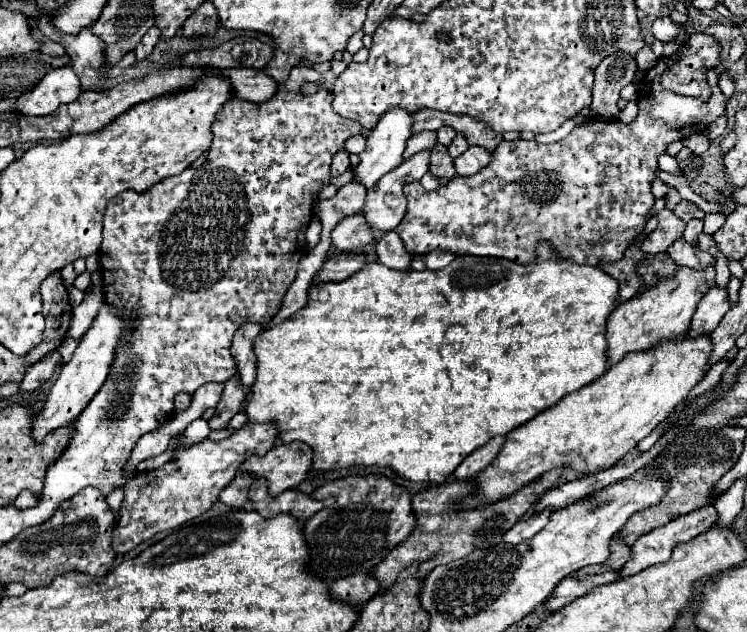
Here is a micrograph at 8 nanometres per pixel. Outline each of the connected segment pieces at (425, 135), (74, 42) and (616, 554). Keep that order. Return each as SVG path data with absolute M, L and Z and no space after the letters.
M422 131L414 134L407 147L405 147L405 153L403 153L403 159L409 159L413 157L415 153L421 153L421 151L431 151L437 143L436 131Z
M49 13L37 17L35 25L45 37L49 37L51 41L61 43L65 47L67 55L73 59L73 71L81 79L83 89L101 91L101 87L107 81L105 77L99 77L99 69L101 69L101 63L103 63L103 43L101 43L101 39L95 39L95 35L89 29L81 31L77 37L61 33L53 27Z
M613 539L611 543L611 555L605 563L601 565L593 565L593 567L583 567L581 571L573 573L575 579L583 579L583 577L589 577L589 575L597 575L597 573L605 573L605 571L617 571L621 569L627 561L629 561L629 555L631 555L631 547L627 547L625 543L621 543L621 539Z

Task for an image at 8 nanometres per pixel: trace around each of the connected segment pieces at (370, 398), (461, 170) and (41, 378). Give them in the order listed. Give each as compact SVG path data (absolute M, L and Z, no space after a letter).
M541 243L541 259L537 259L537 263L529 263L529 267L507 259L479 259L473 255L457 255L455 261L439 271L425 269L403 273L387 269L375 261L369 263L365 271L359 271L345 281L313 285L309 289L309 301L301 311L283 323L261 331L253 343L253 353L257 357L257 379L251 387L251 395L245 399L247 423L273 423L279 431L281 443L307 443L313 449L315 471L337 471L353 465L389 467L397 477L413 483L445 483L473 449L485 445L495 435L507 435L515 427L555 405L567 393L589 385L607 369L605 321L607 315L617 307L617 283L613 283L613 279L609 279L609 275L605 275L599 267L557 263L549 251L549 243Z
M469 147L461 157L455 159L455 171L457 175L475 175L479 173L487 163L491 161L491 153L487 153L483 147Z
M53 351L41 363L35 363L33 367L29 367L29 371L25 373L25 379L23 379L21 387L19 387L19 393L23 395L23 393L39 391L51 379L51 375L53 375L59 361L61 361L59 351Z

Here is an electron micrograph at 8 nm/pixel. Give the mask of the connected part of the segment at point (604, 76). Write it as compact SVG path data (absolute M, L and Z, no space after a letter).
M613 53L595 69L591 113L603 121L613 121L619 115L619 91L635 77L637 63L625 53Z

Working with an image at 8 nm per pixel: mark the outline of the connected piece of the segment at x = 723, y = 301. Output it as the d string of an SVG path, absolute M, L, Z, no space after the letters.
M713 285L699 301L697 311L693 315L693 321L691 321L691 327L687 331L687 337L695 339L699 335L709 335L719 325L719 321L729 311L729 307L731 305L727 299L727 291Z

